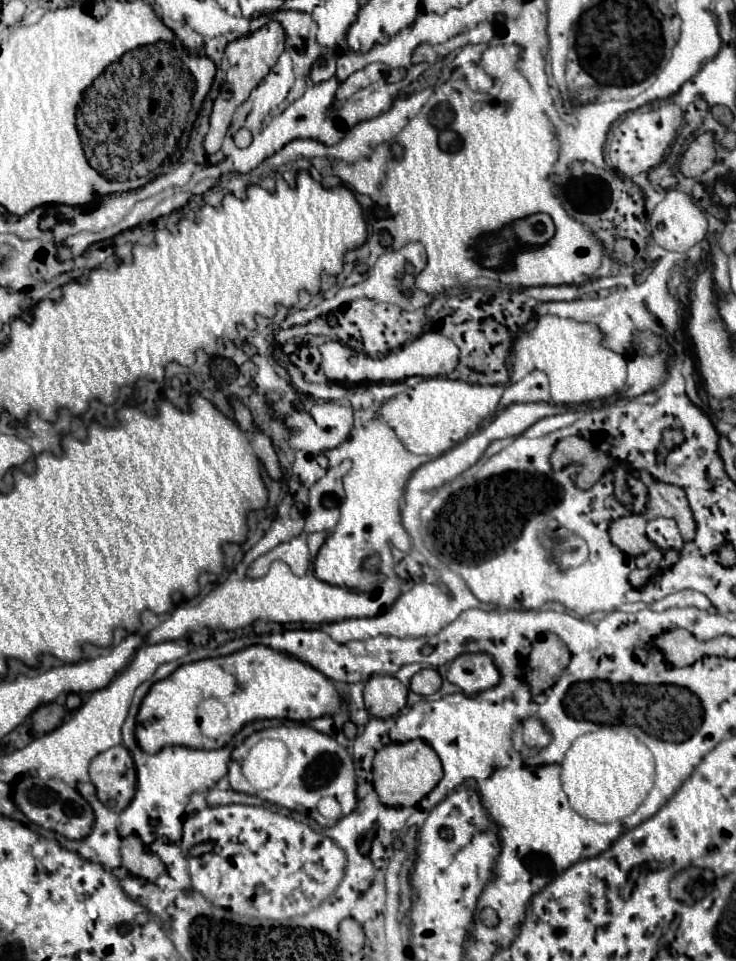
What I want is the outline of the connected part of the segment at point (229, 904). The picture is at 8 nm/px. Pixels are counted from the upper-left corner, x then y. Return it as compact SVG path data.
M221 805L205 807L183 825L181 851L189 863L193 887L215 907L233 909L239 915L257 919L283 919L305 915L319 907L341 883L347 855L329 837L315 833L307 825L279 815L267 807Z

